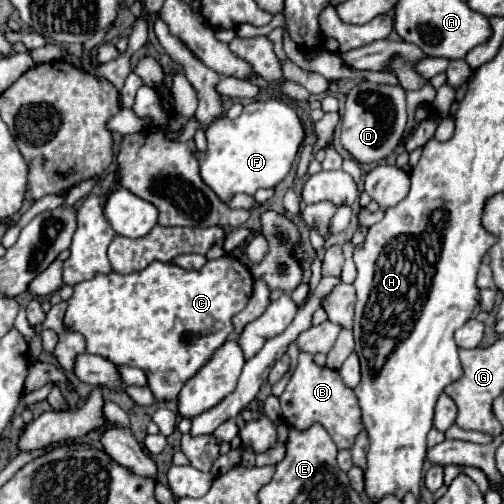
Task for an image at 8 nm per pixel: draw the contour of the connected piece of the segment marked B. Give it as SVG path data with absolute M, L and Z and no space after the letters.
M307 352L299 354L299 364L279 400L283 418L291 428L303 432L313 424L321 424L329 432L337 448L351 448L355 436L361 430L361 412L355 392L343 384L337 370L317 366L313 362L313 356Z

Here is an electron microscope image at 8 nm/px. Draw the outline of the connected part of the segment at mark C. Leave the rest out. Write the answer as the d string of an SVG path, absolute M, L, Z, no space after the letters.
M223 256L217 260L207 260L201 270L183 270L181 266L167 262L151 262L145 270L131 274L95 274L91 280L73 286L73 296L69 298L69 308L65 314L65 328L85 336L87 352L103 356L113 364L125 364L141 368L147 374L151 392L159 402L177 400L183 384L211 358L211 354L233 334L231 318L241 312L253 290L253 276L233 256Z

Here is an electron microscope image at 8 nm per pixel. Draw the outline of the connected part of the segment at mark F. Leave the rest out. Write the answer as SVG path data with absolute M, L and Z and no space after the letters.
M281 100L251 102L239 118L221 118L209 126L207 152L197 152L201 178L221 200L239 192L253 196L259 188L277 186L289 174L303 138L303 124L289 104Z

